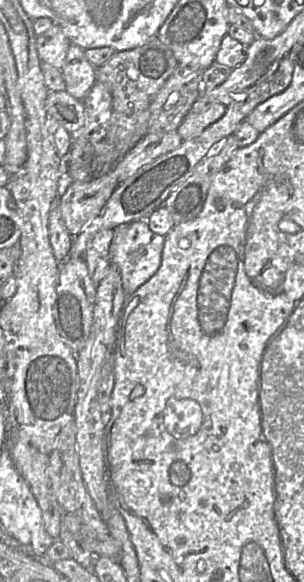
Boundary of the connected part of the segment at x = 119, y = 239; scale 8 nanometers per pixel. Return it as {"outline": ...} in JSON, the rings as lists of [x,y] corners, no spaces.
{"outline":[[[145,219],[126,223],[114,229],[109,260],[120,271],[122,288],[126,295],[135,292],[157,272],[161,265],[164,242],[165,237],[152,232]]]}

